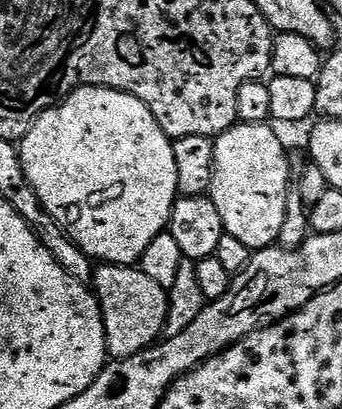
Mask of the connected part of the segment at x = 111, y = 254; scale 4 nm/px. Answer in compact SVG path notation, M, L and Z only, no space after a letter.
M84 85L82 89L75 89L68 97L63 98L54 109L45 110L33 123L33 127L25 134L19 145L19 158L25 167L25 175L29 183L37 191L37 199L49 211L49 215L58 223L65 232L72 237L85 251L87 256L99 263L109 265L135 265L145 255L145 247L157 239L171 224L171 212L175 202L179 197L179 188L177 187L177 163L173 159L173 141L161 131L153 111L128 93L122 93L116 89L104 89L101 85Z

